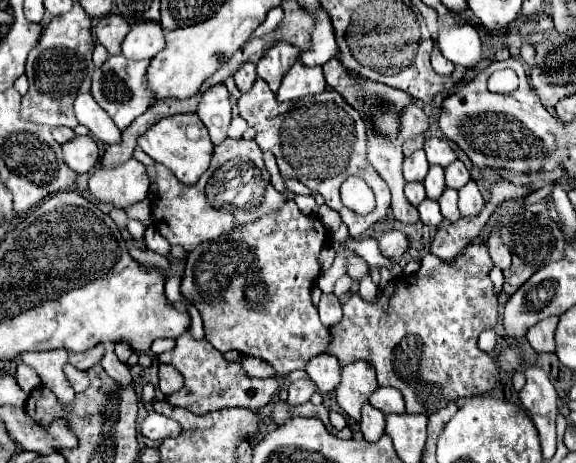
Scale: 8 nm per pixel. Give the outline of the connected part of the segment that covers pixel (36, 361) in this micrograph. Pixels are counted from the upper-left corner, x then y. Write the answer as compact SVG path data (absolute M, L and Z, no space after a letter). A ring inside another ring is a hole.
M25 351L21 355L21 361L37 371L43 385L49 387L55 395L59 395L59 401L63 405L73 403L75 391L67 383L63 375L63 365L67 363L67 351Z

